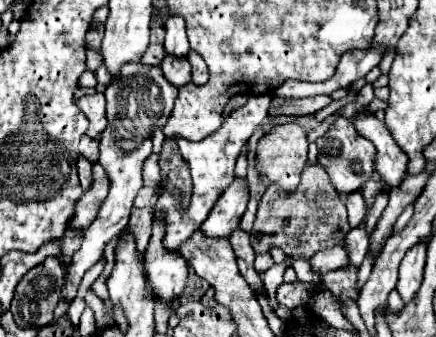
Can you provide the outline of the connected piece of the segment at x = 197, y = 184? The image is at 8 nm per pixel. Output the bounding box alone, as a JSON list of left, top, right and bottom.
[154,94,270,252]

